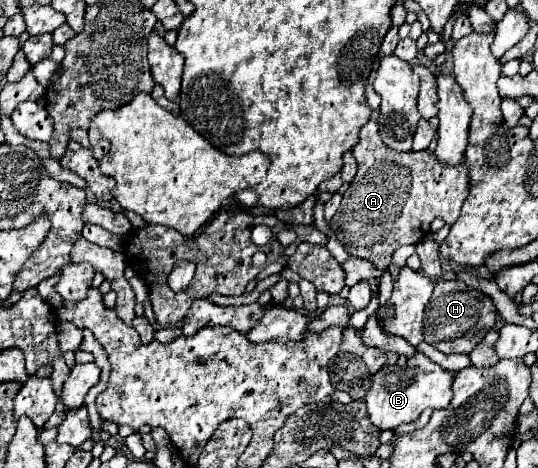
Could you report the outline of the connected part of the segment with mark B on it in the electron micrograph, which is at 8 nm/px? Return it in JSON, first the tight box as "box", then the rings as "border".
{"box":[365,351,453,429],"border":[[[421,351],[407,359],[405,367],[385,365],[375,377],[373,385],[365,397],[371,423],[381,429],[397,429],[401,423],[415,421],[425,409],[445,409],[453,399],[451,391],[453,373],[433,363]]]}

